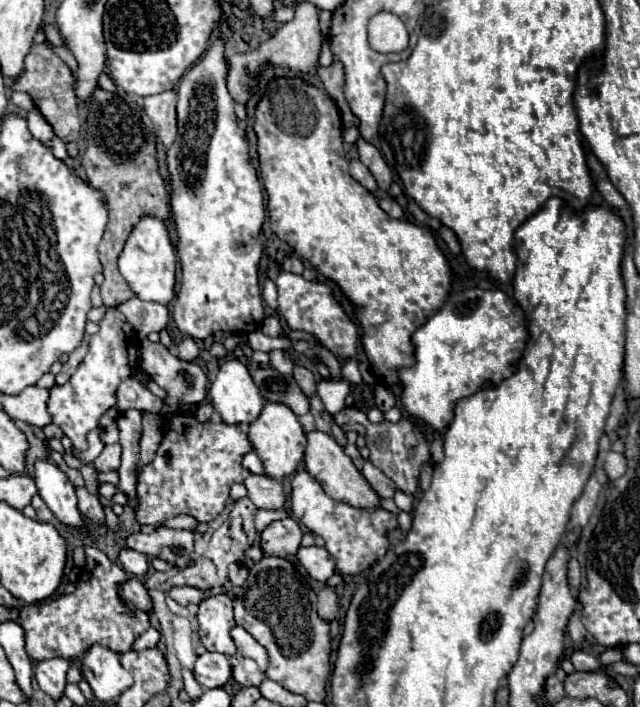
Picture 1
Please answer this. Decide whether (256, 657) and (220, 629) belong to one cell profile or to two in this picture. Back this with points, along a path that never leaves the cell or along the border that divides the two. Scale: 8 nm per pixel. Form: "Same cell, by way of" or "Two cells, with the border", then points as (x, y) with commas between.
Two cells, with the border (231, 659), (233, 655), (236, 653), (236, 645), (233, 636), (231, 635), (231, 631), (233, 631), (234, 626), (237, 625)

